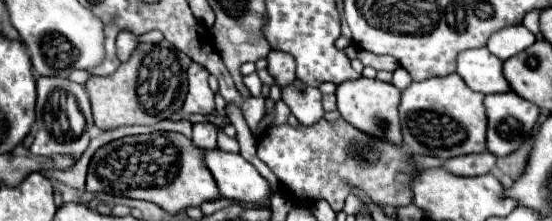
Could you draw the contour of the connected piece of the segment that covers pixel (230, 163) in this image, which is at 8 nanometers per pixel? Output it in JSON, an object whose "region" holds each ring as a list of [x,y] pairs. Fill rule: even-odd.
{"region":[[[209,149],[205,151],[203,161],[215,179],[221,197],[253,201],[253,203],[271,197],[271,189],[267,181],[239,153]]]}

